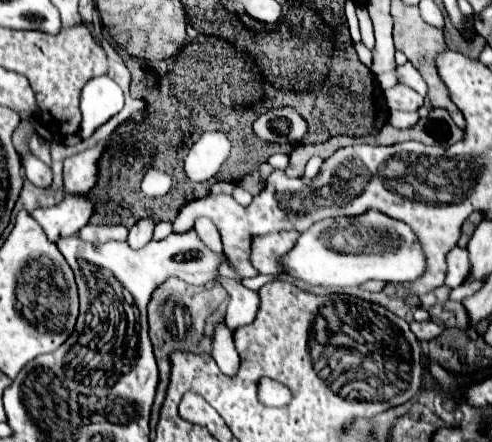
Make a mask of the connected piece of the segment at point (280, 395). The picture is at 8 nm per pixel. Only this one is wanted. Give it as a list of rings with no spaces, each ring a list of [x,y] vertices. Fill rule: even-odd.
[[[262,378],[260,386],[258,386],[258,398],[260,398],[260,402],[264,406],[282,408],[290,404],[292,392],[284,384],[280,384],[280,382],[272,380],[272,378]]]

